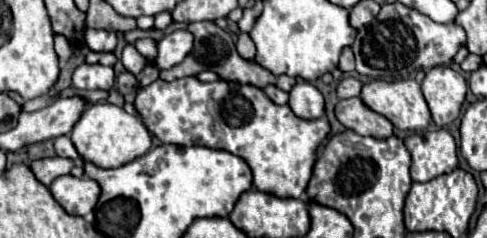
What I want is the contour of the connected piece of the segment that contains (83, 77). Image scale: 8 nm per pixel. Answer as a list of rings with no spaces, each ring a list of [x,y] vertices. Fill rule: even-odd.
[[[83,63],[73,73],[73,87],[75,89],[111,89],[115,83],[113,67],[105,65],[89,65]]]

